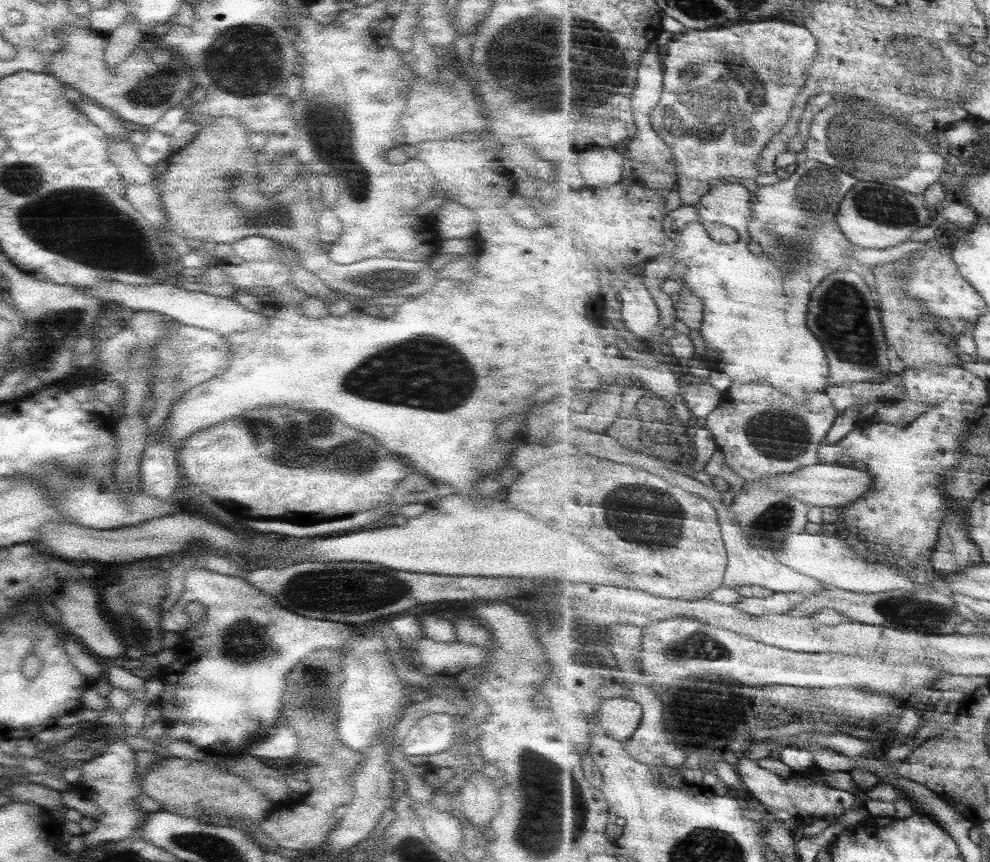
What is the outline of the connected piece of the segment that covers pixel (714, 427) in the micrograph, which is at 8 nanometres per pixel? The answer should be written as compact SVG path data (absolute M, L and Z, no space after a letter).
M749 382L735 383L727 390L723 401L706 418L706 428L714 437L719 449L726 458L726 463L745 481L757 481L781 473L790 473L801 467L820 462L820 446L826 443L827 434L831 430L839 411L832 399L824 392L813 392L807 400L797 402L767 384Z

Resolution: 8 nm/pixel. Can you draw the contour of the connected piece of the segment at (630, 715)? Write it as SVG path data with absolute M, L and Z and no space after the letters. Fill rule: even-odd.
M629 695L617 698L605 698L598 706L596 720L605 730L605 735L623 742L631 740L642 724L642 704L638 704Z

